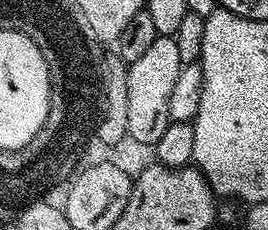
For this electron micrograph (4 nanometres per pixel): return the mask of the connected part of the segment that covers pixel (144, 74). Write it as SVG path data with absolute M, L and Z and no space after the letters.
M159 36L144 51L140 60L129 63L124 77L128 84L128 138L132 143L139 142L146 148L152 148L164 136L170 126L170 101L172 88L176 85L176 76L180 76L183 62L180 60L177 40L174 36Z

